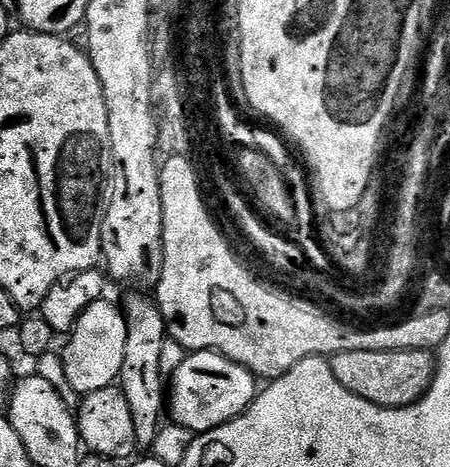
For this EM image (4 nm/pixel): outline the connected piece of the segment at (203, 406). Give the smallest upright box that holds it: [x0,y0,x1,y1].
[169,349,257,435]

